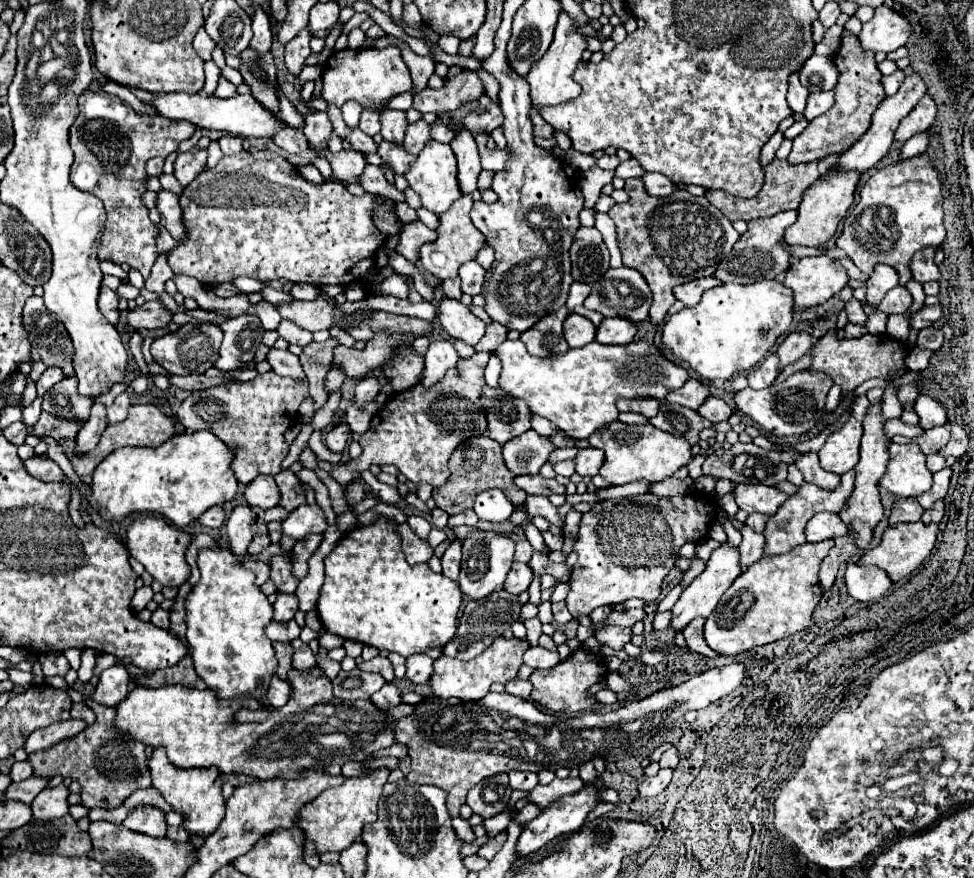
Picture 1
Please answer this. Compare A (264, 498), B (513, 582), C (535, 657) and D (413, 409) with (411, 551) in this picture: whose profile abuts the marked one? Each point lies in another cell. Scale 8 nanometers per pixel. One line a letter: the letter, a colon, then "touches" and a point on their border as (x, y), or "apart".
A: apart
B: apart
C: apart
D: apart

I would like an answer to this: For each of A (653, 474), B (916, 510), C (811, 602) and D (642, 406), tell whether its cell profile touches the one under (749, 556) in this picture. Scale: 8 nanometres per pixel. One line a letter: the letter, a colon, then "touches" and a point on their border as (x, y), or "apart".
A: apart
B: apart
C: touches (752, 565)
D: apart

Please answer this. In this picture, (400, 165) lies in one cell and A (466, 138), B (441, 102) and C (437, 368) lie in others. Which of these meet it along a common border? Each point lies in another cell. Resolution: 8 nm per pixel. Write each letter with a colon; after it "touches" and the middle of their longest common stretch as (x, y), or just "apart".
A: apart
B: apart
C: apart

